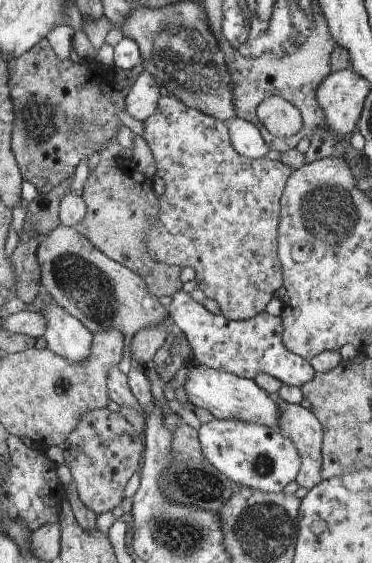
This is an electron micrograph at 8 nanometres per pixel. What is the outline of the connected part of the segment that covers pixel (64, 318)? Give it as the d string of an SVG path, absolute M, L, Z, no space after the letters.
M52 300L42 309L47 315L44 339L47 347L73 364L86 362L93 354L95 334L73 315Z

